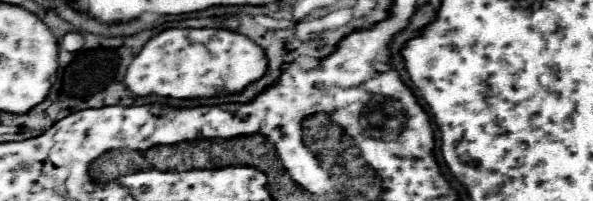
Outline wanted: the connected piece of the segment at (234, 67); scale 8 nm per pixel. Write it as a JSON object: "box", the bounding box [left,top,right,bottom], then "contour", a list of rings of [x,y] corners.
{"box":[124,28,266,100],"contour":[[[172,28],[160,32],[142,48],[142,52],[132,60],[124,84],[140,98],[156,94],[192,100],[240,94],[248,84],[260,80],[266,72],[266,52],[244,34],[212,28]]]}

